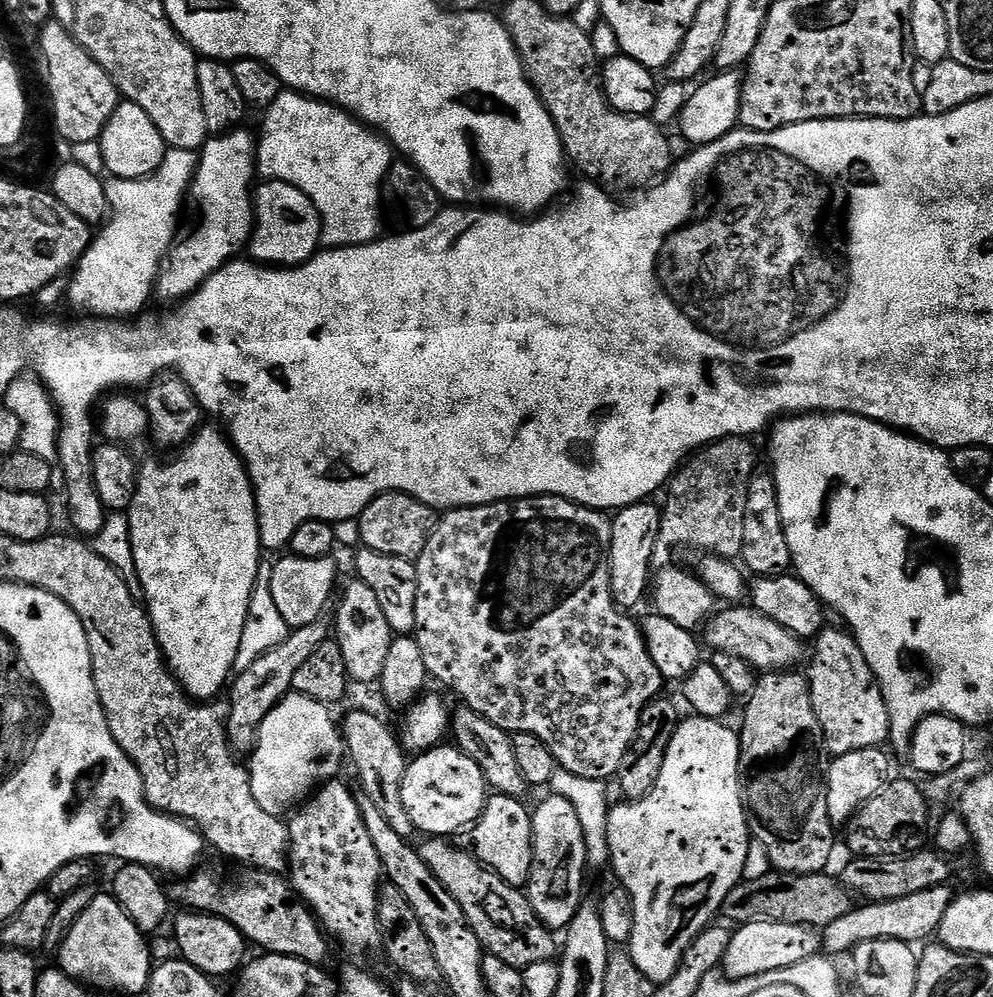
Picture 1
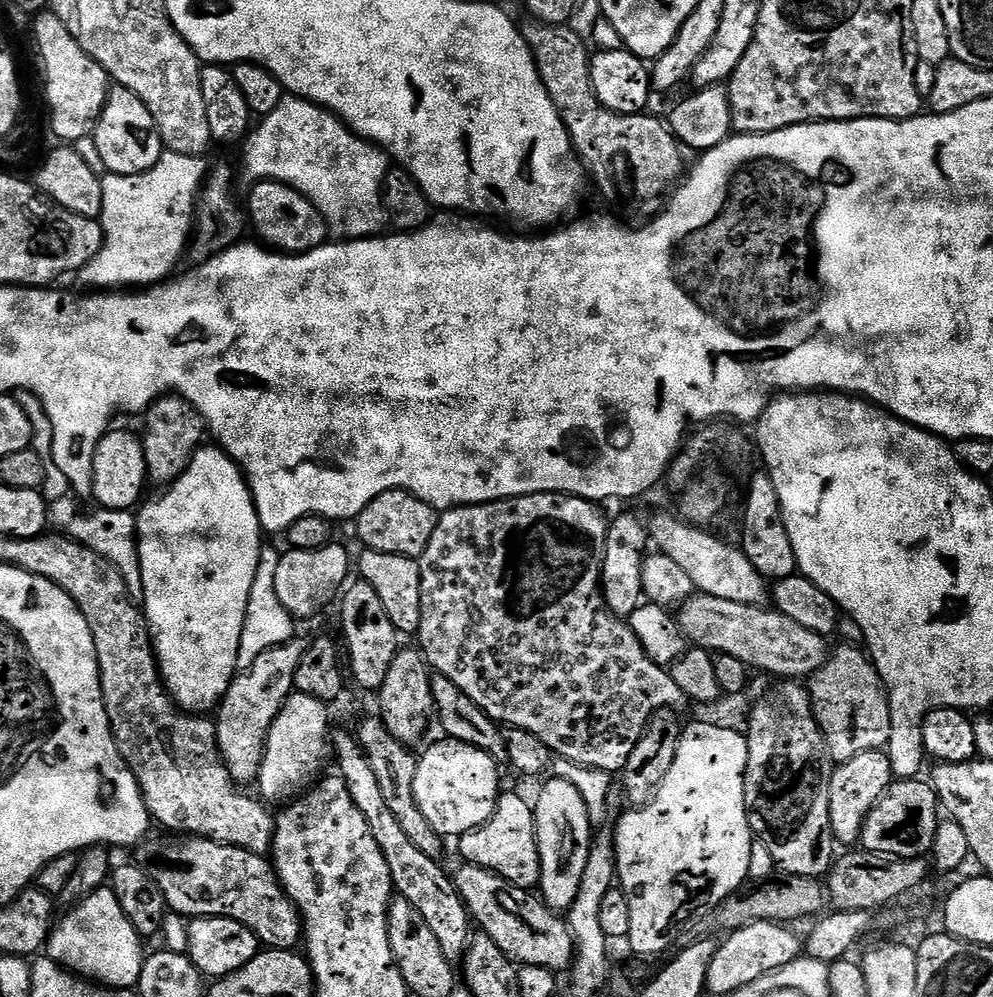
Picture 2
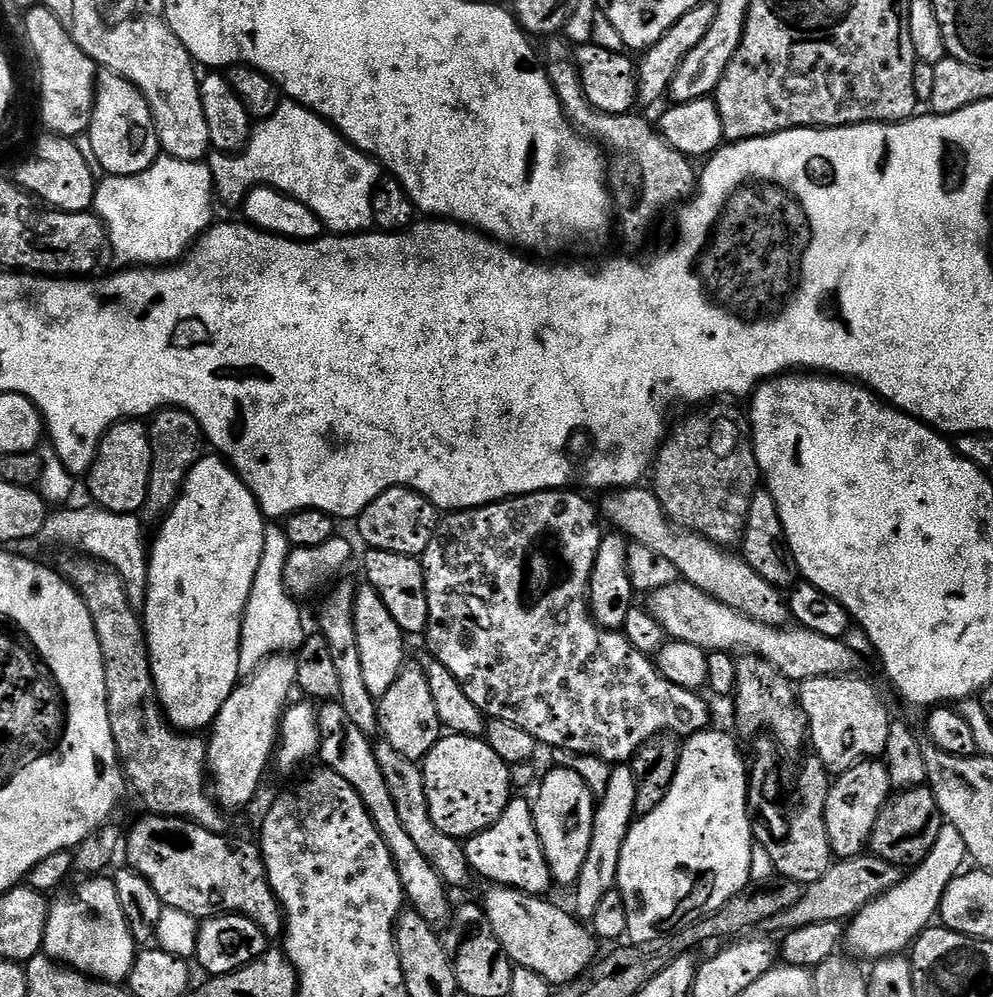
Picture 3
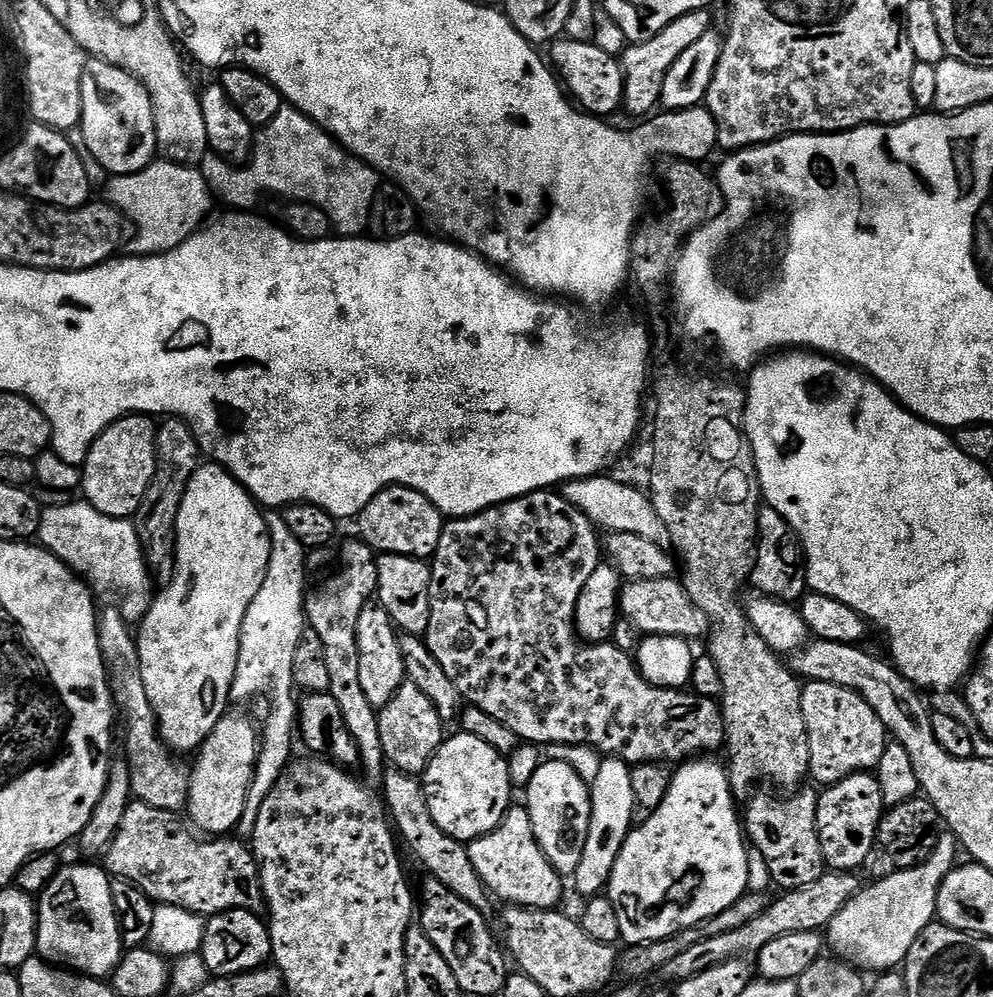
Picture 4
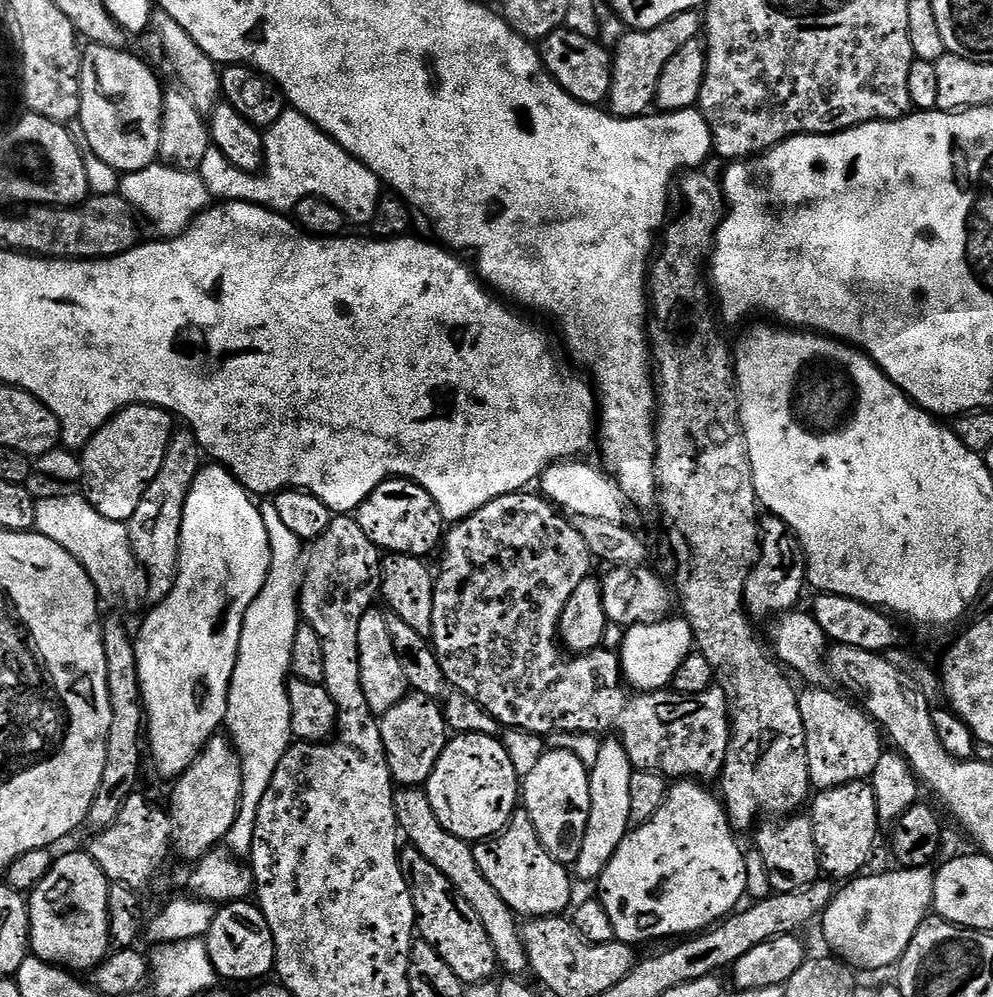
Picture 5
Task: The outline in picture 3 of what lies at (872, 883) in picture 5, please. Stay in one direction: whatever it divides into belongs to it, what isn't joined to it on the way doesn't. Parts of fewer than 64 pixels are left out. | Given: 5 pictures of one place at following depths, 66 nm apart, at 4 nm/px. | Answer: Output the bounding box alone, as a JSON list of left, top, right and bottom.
[842,822,967,962]

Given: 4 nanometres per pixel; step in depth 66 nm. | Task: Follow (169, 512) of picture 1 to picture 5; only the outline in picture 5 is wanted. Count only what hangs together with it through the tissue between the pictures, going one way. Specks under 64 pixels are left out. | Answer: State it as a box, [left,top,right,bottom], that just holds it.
[135,462,272,778]

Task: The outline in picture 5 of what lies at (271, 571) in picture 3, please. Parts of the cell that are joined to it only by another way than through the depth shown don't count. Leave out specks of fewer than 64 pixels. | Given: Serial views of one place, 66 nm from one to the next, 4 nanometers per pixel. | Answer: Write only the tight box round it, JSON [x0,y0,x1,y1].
[224,498,306,758]

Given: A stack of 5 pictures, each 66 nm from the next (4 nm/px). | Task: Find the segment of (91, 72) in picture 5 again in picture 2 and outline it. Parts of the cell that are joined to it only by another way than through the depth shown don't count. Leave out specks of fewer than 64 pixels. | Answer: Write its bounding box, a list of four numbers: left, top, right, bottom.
[94,86,162,175]

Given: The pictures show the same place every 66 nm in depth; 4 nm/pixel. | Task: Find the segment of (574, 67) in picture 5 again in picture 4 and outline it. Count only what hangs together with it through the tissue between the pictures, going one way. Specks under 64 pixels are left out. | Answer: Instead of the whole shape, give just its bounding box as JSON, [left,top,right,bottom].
[550,38,624,118]

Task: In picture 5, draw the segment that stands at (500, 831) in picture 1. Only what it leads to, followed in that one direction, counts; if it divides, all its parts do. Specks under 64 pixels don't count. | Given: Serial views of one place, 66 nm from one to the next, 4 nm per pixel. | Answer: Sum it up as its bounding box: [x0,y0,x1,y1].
[472,811,573,918]

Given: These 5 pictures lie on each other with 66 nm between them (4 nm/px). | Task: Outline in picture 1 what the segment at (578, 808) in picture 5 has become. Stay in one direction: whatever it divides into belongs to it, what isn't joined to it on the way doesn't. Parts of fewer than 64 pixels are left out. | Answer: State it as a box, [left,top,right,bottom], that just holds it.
[526,796,589,930]

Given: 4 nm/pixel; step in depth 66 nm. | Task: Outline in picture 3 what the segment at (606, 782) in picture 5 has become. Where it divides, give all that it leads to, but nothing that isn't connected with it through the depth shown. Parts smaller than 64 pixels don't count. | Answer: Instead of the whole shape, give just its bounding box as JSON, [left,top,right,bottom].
[574,767,636,921]

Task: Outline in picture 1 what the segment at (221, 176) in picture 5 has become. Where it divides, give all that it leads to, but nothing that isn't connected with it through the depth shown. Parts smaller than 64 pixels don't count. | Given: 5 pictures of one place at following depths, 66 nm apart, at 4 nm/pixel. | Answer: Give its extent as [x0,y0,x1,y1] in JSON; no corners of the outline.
[256,90,394,246]

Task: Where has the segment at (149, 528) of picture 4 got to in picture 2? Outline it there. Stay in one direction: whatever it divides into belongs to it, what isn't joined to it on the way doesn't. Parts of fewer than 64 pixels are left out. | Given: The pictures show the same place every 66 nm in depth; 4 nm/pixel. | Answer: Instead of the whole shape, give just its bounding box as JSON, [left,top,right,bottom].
[142,396,206,486]

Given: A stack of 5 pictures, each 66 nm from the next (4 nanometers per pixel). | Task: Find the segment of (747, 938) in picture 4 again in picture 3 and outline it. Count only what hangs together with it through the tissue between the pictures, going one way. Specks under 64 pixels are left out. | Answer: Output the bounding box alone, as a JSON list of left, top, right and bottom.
[762,854,901,934]

